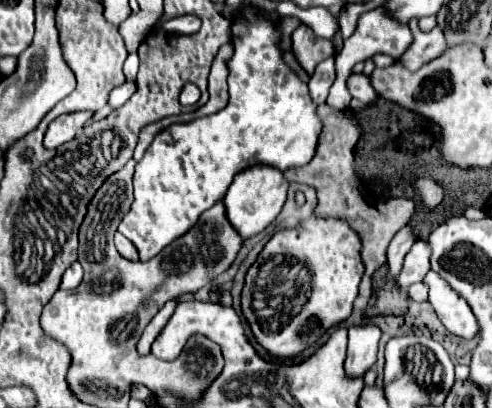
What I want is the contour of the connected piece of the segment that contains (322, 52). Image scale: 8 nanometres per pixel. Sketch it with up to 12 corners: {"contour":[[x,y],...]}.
{"contour":[[305,24],[293,32],[293,52],[309,74],[335,54],[331,40]]}

